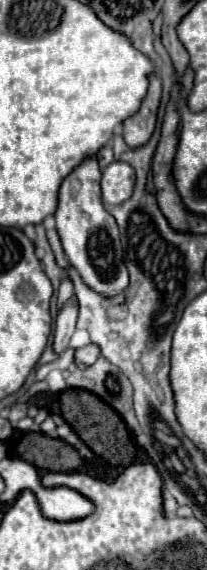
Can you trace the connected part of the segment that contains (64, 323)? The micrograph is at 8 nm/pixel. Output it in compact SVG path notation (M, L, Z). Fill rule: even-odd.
M71 297L61 309L59 315L55 319L55 341L53 341L53 349L55 353L61 353L69 347L69 339L75 331L75 321L77 321L77 299Z

